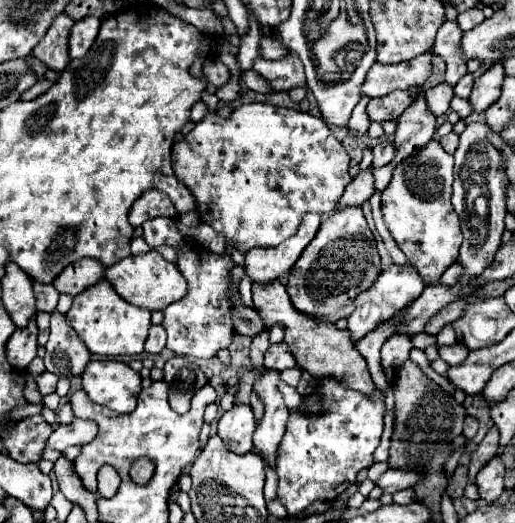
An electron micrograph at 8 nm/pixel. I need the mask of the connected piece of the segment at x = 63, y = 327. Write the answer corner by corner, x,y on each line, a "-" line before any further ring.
59,312
51,314
51,336
45,350
45,368
57,376
81,376
91,360
91,352

